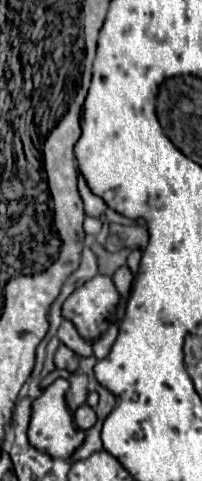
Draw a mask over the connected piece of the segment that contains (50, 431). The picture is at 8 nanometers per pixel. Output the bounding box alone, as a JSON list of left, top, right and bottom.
[28,378,84,458]

